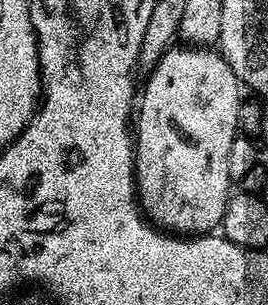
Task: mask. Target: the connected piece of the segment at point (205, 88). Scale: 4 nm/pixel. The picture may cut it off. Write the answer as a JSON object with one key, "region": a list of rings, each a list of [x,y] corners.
{"region":[[[172,45],[165,51],[164,56],[156,62],[155,67],[147,72],[148,84],[142,87],[138,95],[138,110],[134,115],[134,154],[136,156],[136,198],[141,211],[160,230],[174,235],[191,237],[193,235],[206,235],[219,228],[222,217],[226,213],[226,201],[230,194],[230,180],[228,177],[228,158],[230,145],[237,137],[238,107],[242,100],[242,84],[236,78],[234,69],[221,57],[219,50],[207,47],[193,47],[191,45]]]}

